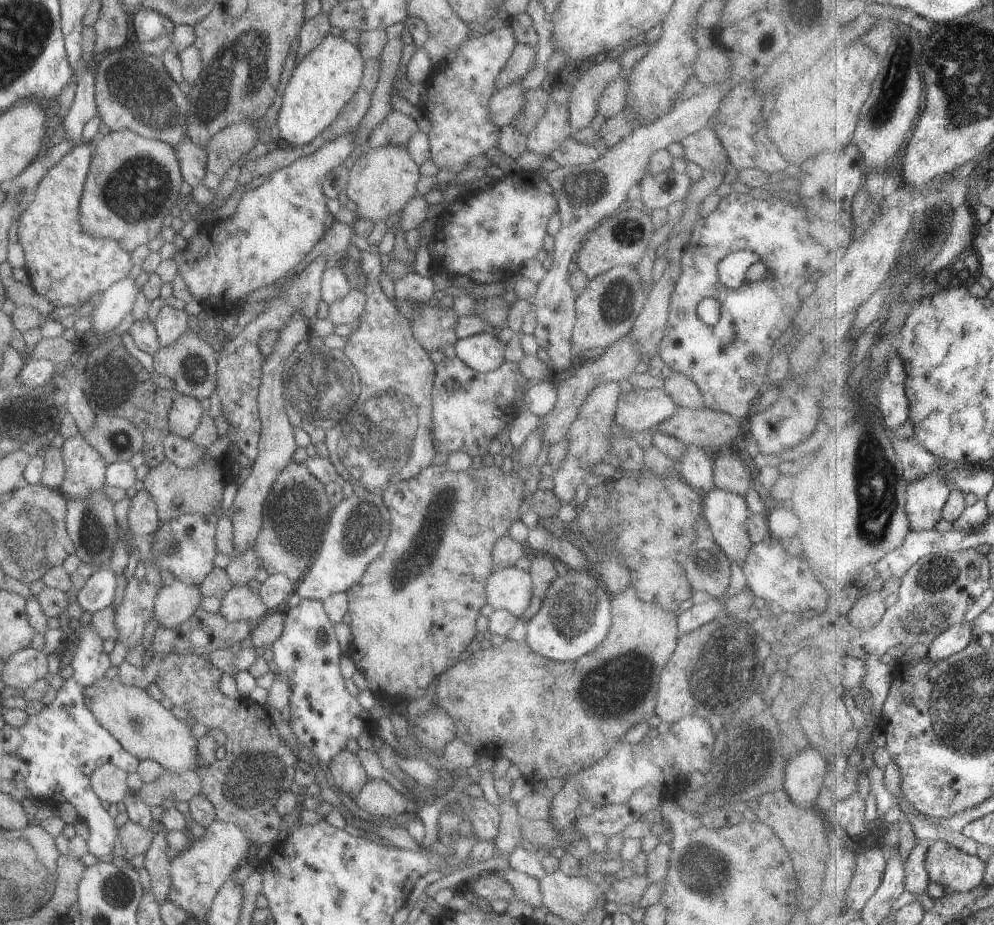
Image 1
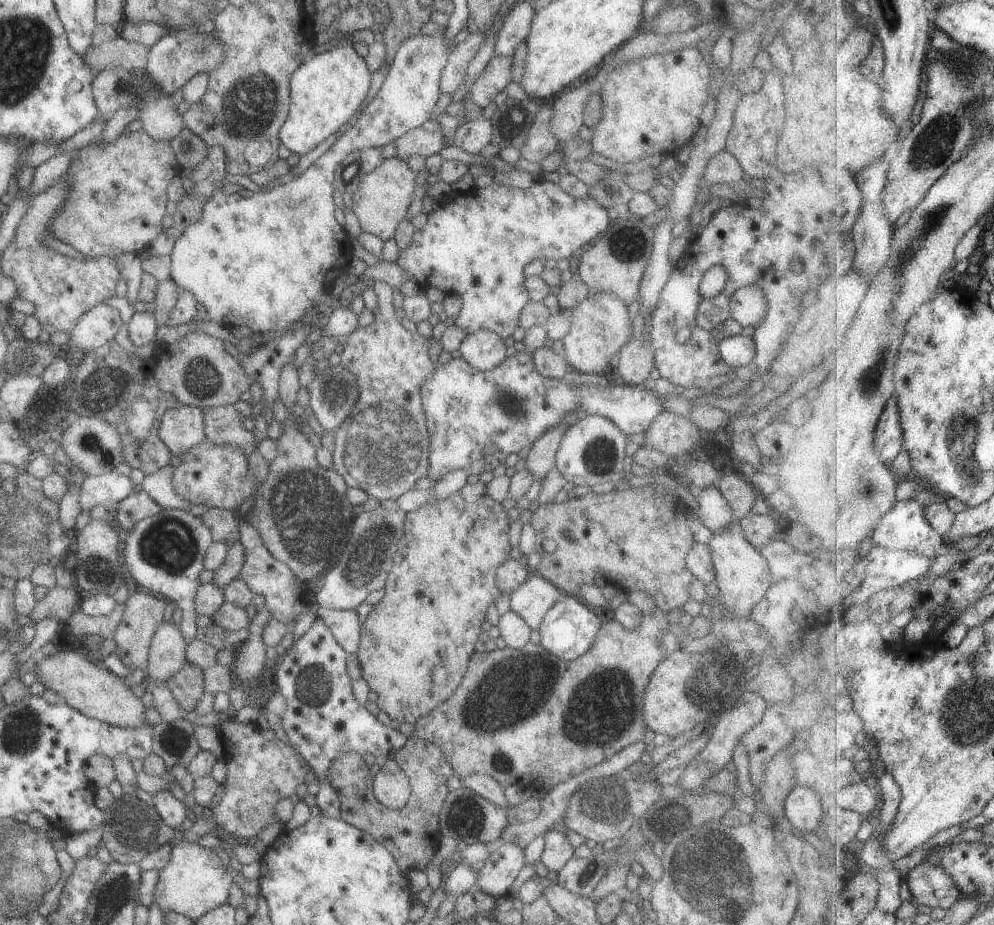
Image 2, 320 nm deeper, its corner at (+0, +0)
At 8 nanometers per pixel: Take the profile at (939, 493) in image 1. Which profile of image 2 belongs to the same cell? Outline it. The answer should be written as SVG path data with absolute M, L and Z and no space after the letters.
M915 500L897 501L896 505L879 521L872 532L870 545L889 550L903 550L917 553L929 559L937 558L943 552L943 535L936 531L925 516L926 506Z

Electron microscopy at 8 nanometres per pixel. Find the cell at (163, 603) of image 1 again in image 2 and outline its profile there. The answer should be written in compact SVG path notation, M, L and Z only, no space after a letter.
M161 622L150 640L146 676L156 685L161 682L165 683L186 661L184 659L185 646L186 642L178 626L173 622Z

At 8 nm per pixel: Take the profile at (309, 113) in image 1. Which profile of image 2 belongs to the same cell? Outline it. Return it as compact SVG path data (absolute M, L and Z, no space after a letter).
M343 42L332 50L311 52L309 58L291 73L288 111L278 130L278 142L300 156L313 150L359 109L359 104L366 98L370 78L365 61L349 42Z

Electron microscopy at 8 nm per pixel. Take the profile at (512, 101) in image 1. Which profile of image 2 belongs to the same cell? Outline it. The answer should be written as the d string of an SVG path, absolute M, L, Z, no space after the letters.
M481 116L478 119L469 119L461 123L450 138L450 142L451 145L465 152L476 154L490 142L491 135L490 119Z

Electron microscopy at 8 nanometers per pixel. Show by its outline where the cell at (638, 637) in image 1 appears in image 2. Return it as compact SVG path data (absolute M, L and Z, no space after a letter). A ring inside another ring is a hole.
M654 607L650 612L641 613L641 620L636 627L630 631L624 629L617 621L611 618L604 618L603 623L597 630L592 645L577 658L570 661L558 659L555 655L549 654L541 645L525 643L520 649L513 650L505 646L496 648L491 652L473 652L467 663L465 676L462 676L459 686L446 698L440 702L433 710L430 710L425 716L417 719L413 725L412 735L419 740L433 743L444 756L449 766L452 766L453 774L462 777L468 773L477 773L494 778L503 788L509 785L519 784L522 787L530 788L531 792L537 795L541 787L554 787L563 782L568 777L575 776L591 766L595 766L607 758L611 758L615 752L625 748L627 744L641 741L646 728L644 727L641 714L641 694L645 688L645 682L648 681L653 669L665 658L665 653L661 650L661 636L667 632L668 622L665 620L664 612L659 607ZM569 666L569 668L567 668ZM541 682L547 682L549 688L541 688ZM497 712L497 714L495 714Z

